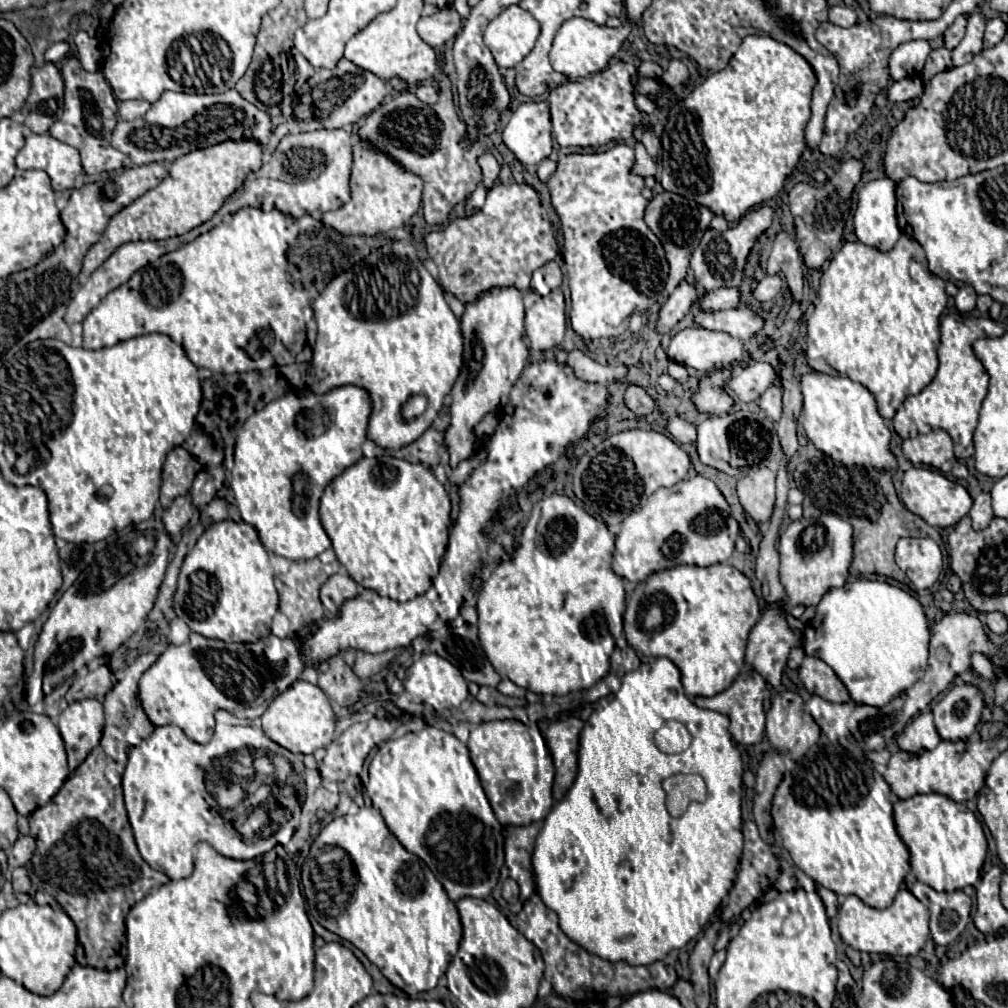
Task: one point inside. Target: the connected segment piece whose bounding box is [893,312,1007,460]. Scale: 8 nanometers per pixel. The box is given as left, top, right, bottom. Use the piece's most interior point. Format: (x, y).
(952, 401)

